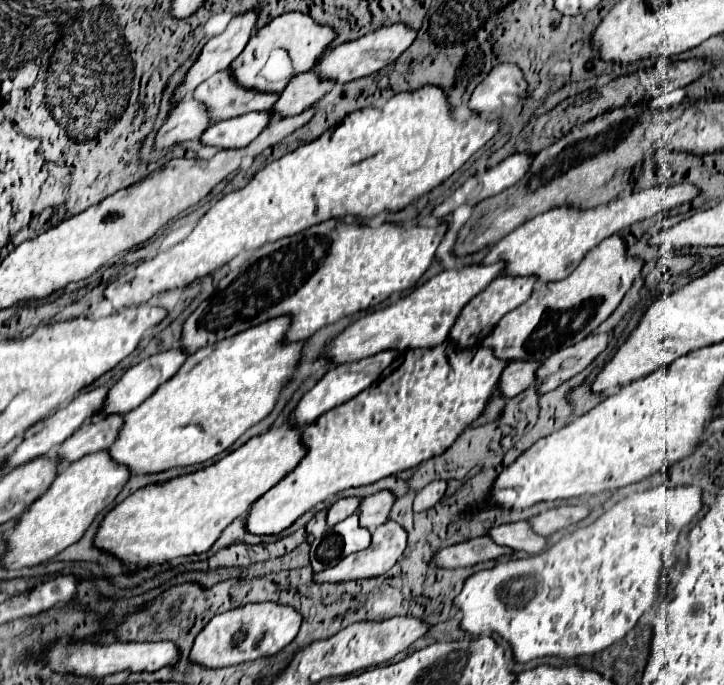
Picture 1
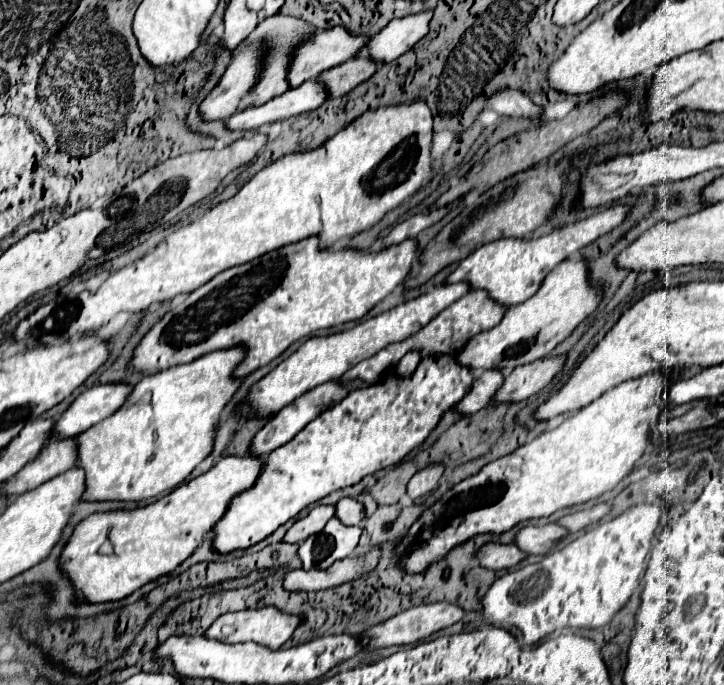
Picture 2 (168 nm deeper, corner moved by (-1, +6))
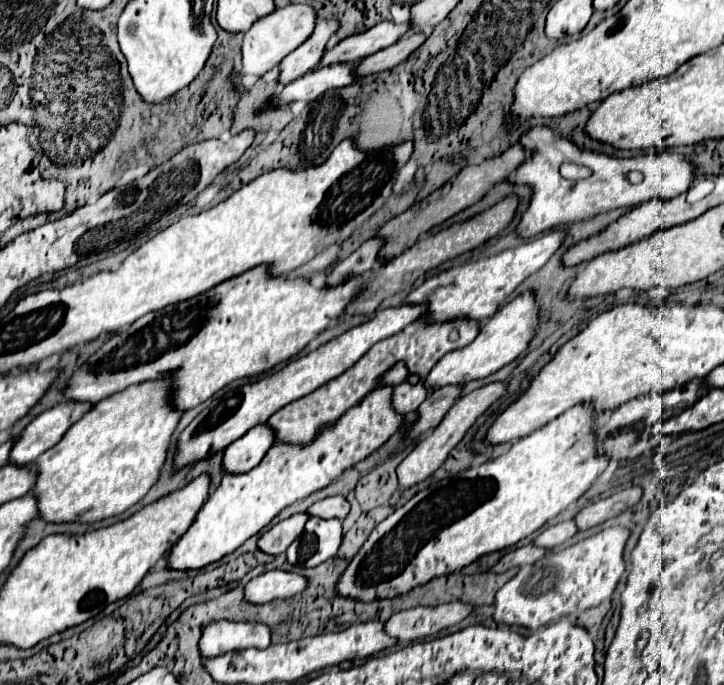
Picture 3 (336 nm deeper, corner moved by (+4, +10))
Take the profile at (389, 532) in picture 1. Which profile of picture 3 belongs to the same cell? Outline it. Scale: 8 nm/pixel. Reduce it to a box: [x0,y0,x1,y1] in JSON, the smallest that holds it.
[245,570,309,604]

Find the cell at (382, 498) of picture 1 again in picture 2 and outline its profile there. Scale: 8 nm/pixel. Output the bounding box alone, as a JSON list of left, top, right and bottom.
[336,498,364,526]

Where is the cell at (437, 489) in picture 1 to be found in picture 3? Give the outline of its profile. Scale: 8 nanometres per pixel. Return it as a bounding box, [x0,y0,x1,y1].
[397,380,509,490]

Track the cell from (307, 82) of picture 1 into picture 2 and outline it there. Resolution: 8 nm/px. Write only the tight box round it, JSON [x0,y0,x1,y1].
[320,54,378,98]

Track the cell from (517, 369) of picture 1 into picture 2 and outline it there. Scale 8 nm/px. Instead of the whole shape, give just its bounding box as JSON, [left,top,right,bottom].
[452,370,504,416]

